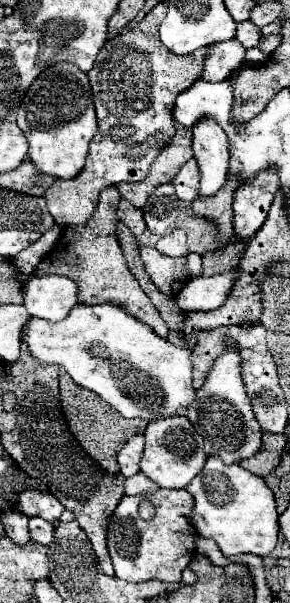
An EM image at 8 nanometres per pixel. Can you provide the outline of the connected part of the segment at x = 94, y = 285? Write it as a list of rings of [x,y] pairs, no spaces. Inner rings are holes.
[[[115,186],[105,188],[99,196],[99,204],[95,208],[95,214],[89,218],[89,222],[81,226],[69,226],[61,232],[61,238],[57,240],[55,248],[39,262],[35,274],[37,276],[49,276],[59,274],[71,278],[79,286],[79,302],[81,304],[101,304],[101,302],[113,302],[121,308],[125,308],[127,314],[133,314],[137,320],[149,324],[149,328],[161,336],[167,338],[169,328],[165,326],[163,318],[151,304],[151,300],[141,290],[139,282],[129,272],[121,246],[117,244],[115,228],[117,228],[117,206],[121,202],[119,190]]]

